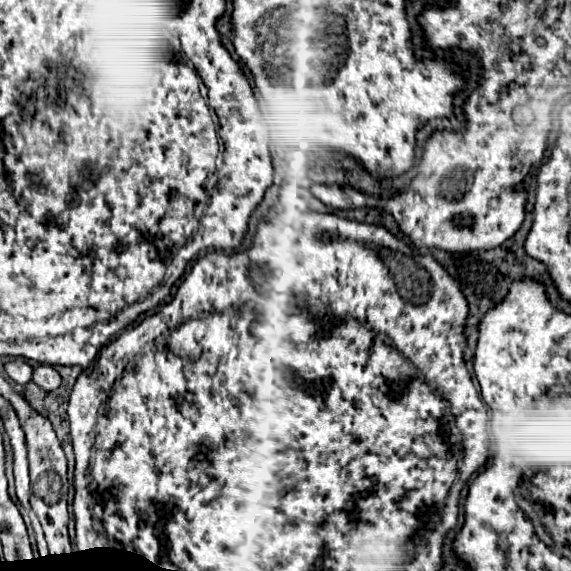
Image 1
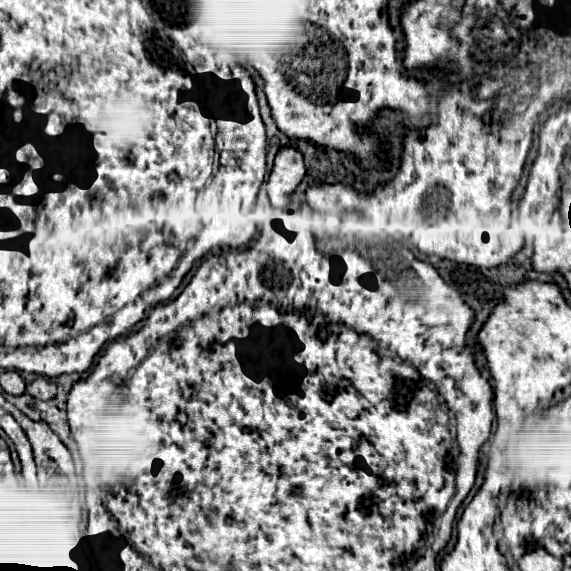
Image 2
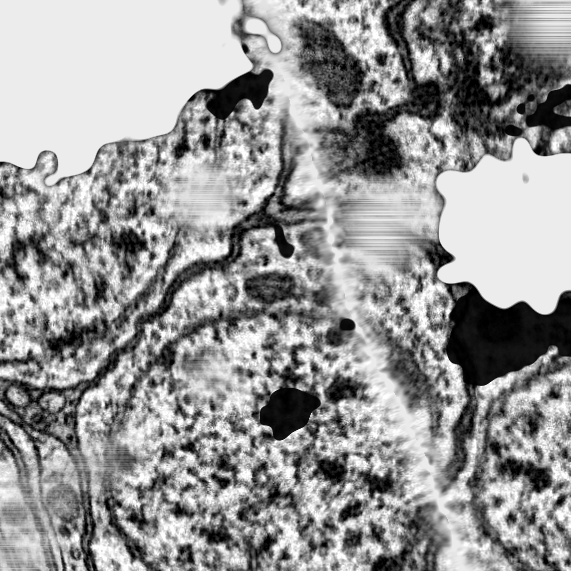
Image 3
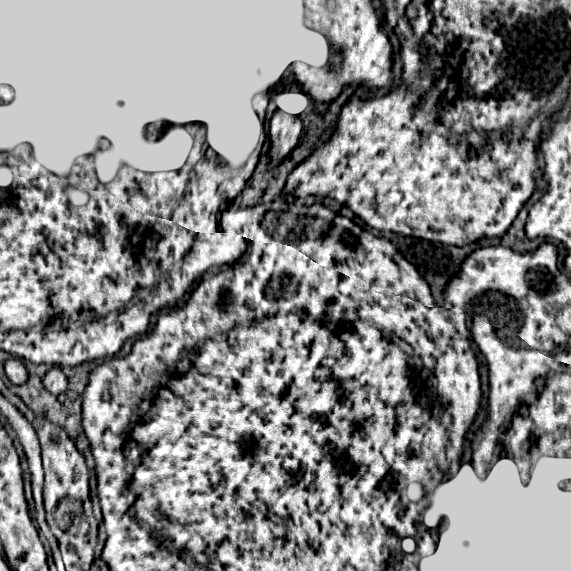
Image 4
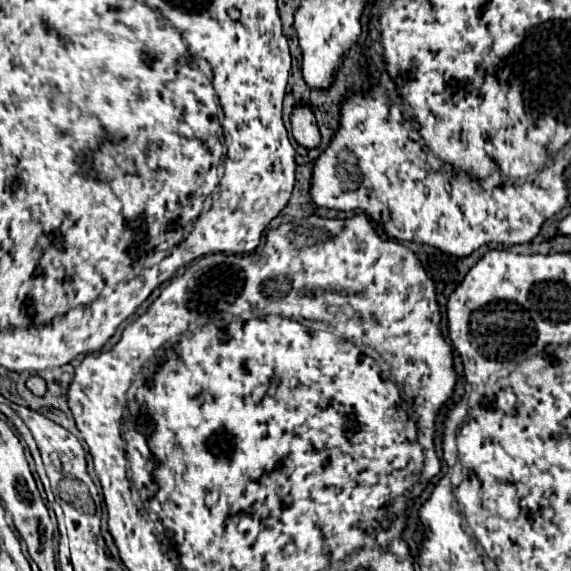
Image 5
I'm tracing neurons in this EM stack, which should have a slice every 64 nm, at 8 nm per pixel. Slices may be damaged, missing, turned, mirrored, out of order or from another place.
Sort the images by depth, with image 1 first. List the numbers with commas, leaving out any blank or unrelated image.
1, 2, 3, 4, 5

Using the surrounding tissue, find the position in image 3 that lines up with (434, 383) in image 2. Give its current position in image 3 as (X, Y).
(425, 369)

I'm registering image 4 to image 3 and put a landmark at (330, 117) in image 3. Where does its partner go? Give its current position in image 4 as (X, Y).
(319, 103)

